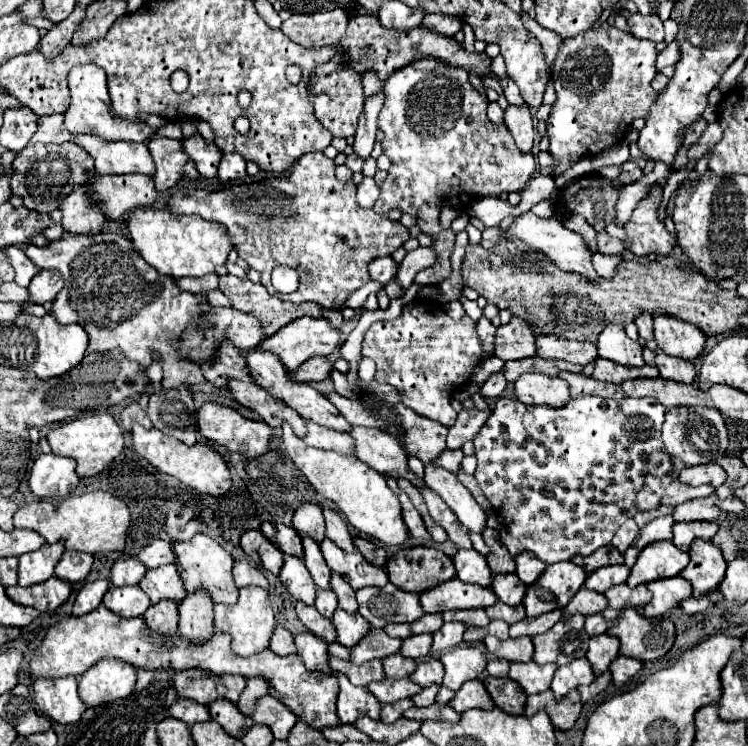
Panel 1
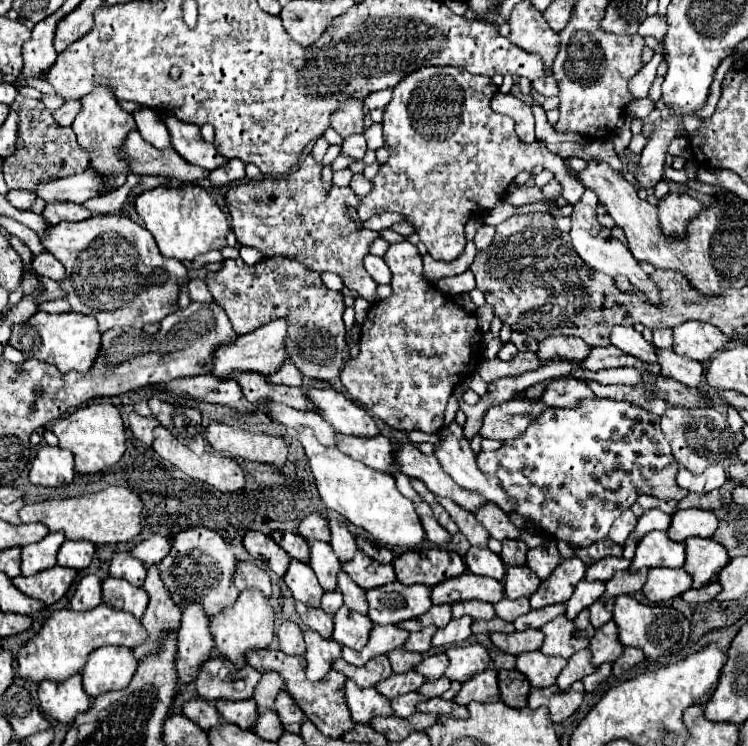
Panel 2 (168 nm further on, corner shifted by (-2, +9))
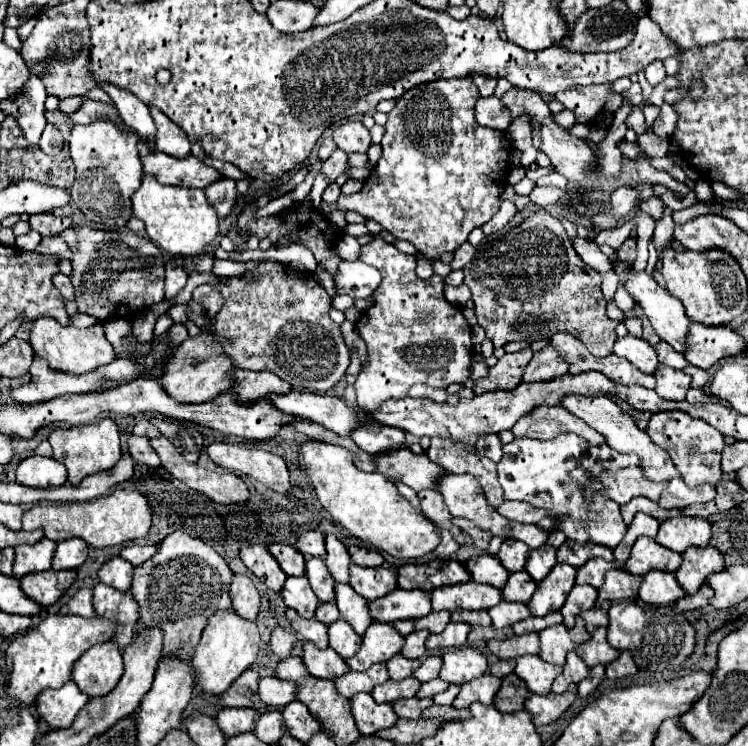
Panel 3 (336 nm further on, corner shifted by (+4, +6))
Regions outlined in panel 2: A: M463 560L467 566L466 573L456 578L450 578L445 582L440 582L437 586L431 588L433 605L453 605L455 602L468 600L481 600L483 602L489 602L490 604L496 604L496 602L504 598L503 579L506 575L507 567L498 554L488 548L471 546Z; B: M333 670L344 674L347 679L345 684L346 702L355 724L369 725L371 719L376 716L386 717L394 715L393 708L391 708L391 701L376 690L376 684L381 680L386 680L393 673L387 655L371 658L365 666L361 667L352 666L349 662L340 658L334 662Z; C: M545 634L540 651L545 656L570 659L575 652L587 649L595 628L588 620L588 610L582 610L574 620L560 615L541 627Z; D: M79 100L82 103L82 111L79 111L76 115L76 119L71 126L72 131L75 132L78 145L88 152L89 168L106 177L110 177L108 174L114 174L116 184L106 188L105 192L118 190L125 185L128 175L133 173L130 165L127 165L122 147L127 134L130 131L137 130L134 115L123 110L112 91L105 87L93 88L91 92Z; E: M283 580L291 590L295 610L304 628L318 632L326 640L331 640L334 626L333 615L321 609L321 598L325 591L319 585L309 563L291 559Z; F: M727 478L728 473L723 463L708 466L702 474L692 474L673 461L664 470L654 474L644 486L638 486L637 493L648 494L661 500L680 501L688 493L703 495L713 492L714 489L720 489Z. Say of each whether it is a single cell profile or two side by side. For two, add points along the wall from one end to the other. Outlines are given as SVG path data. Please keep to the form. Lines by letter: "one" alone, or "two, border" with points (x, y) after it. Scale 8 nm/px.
A: two, border (467, 571), (485, 575), (502, 581)
B: two, border (347, 679), (351, 679), (360, 687), (375, 687)
C: one
D: one
E: two, border (295, 601), (300, 601), (312, 608), (320, 609)
F: two, border (679, 467), (675, 474), (675, 483), (688, 492)

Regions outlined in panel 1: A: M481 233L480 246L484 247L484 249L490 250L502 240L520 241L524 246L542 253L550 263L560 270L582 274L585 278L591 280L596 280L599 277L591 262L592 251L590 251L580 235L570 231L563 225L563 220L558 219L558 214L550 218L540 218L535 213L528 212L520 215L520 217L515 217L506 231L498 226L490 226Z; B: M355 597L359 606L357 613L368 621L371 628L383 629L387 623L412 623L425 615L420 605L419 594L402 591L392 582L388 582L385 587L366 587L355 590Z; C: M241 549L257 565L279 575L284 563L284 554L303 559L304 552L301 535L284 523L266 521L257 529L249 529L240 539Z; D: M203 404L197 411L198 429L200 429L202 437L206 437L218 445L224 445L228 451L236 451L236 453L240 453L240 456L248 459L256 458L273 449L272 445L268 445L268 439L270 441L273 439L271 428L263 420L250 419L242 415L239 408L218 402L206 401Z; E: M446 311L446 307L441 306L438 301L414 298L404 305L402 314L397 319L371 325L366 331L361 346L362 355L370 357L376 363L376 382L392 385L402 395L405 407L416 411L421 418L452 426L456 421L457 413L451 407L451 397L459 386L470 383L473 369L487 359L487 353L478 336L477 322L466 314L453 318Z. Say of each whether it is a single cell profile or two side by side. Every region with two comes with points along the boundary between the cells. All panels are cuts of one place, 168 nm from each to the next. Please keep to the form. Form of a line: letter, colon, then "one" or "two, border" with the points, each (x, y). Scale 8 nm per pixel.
A: one
B: one
C: two, border (258, 530), (272, 541), (285, 553)
D: one
E: one

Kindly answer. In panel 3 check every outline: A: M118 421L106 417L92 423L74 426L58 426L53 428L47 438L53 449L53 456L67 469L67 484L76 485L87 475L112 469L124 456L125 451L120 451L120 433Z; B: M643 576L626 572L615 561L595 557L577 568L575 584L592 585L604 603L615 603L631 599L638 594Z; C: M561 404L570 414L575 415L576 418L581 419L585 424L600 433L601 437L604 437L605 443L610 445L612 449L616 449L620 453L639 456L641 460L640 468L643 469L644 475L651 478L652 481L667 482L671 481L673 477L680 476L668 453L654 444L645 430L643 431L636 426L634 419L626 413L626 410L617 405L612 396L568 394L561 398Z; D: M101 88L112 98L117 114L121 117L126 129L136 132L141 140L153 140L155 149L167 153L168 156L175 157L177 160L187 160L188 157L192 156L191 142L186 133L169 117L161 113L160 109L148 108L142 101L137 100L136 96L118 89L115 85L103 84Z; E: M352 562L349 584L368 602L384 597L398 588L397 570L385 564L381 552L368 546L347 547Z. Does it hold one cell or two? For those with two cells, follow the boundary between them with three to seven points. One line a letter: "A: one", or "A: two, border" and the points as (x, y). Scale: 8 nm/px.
A: one
B: two, border (620, 566), (611, 568), (604, 574), (603, 583), (598, 590)
C: one
D: two, border (150, 108), (150, 116), (156, 130), (154, 140)
E: two, border (352, 562), (361, 566), (377, 567), (385, 565)

